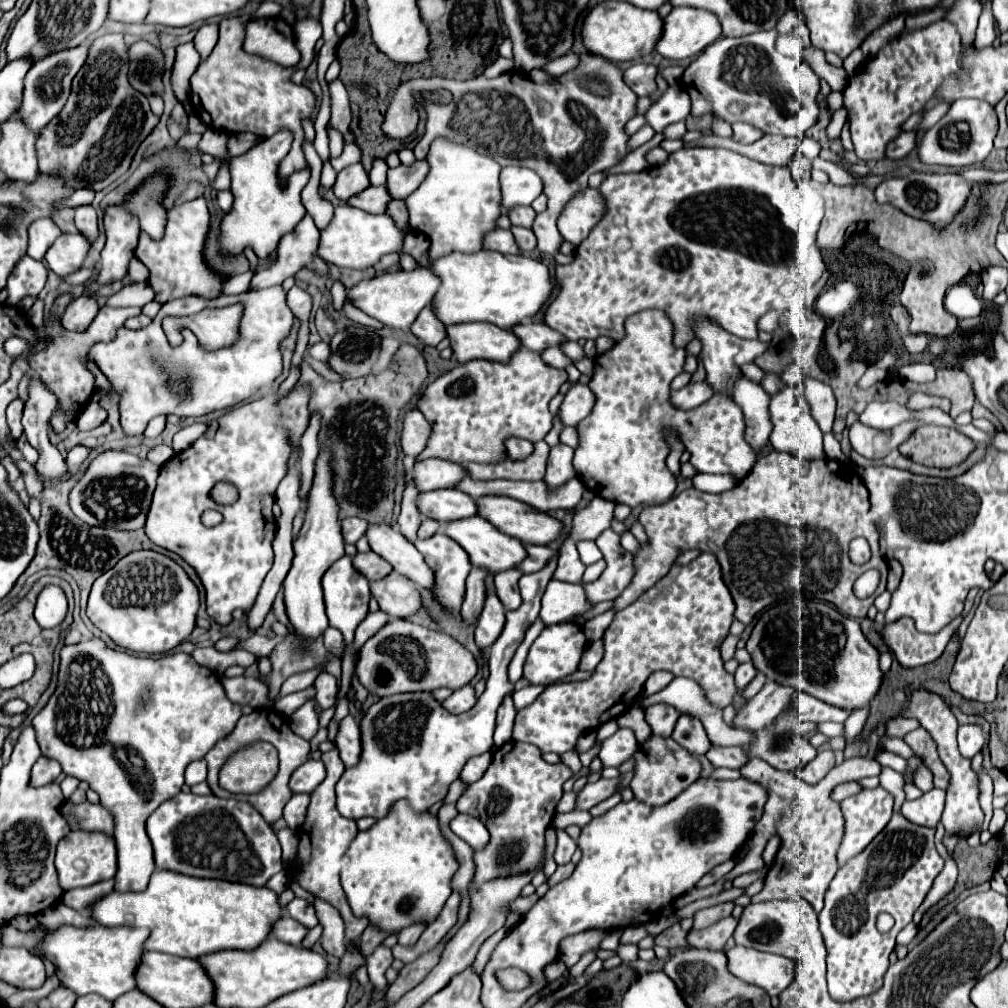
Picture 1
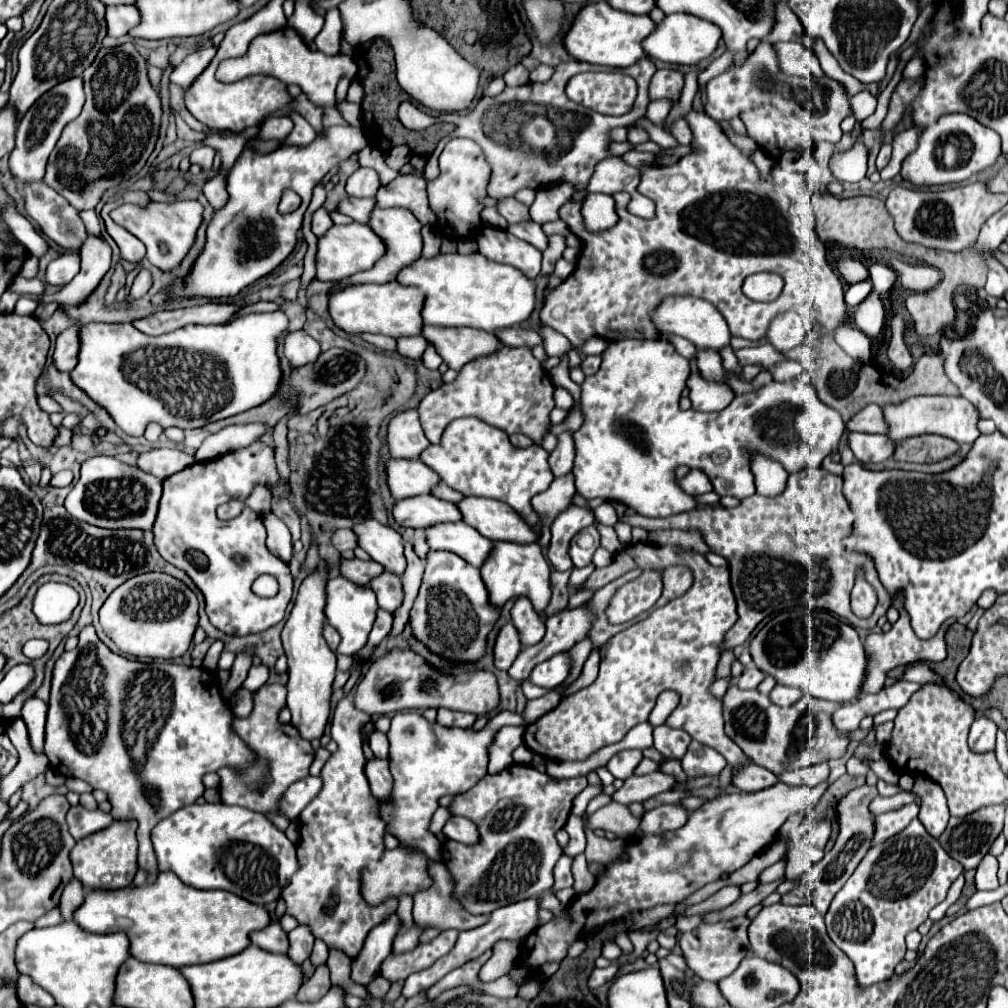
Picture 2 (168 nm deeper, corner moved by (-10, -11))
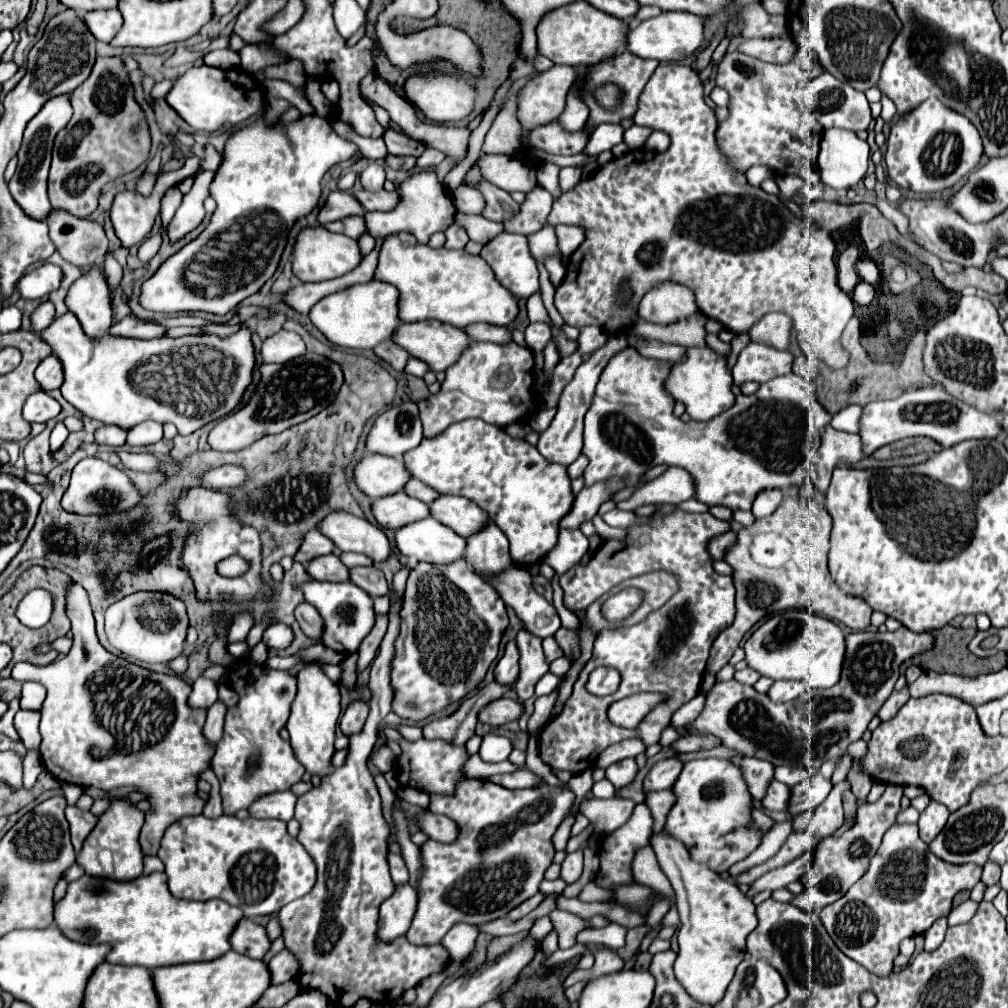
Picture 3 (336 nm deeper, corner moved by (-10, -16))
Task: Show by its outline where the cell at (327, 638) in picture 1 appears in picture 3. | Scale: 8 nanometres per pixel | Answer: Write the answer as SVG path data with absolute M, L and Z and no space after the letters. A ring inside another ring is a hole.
M301 602L297 608L295 608L295 618L303 630L305 636L309 638L315 638L315 640L321 640L321 632L323 632L323 620L319 616L319 612L307 604L307 602Z

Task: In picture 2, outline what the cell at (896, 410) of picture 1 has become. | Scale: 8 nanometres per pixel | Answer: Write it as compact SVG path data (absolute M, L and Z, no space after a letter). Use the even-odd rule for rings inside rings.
M869 405L851 419L847 429L849 431L861 431L861 433L883 433L883 435L887 435L889 423L887 423L883 409L879 405Z

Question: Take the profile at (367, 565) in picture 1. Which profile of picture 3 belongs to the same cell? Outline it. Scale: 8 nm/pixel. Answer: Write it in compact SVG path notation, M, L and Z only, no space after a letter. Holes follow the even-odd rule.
M335 554L317 556L307 564L307 574L313 580L329 580L329 582L347 582L349 580L349 568L341 564L341 560Z

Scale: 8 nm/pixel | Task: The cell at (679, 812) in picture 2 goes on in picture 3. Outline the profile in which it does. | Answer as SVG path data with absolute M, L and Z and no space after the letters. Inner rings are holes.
M663 832L651 838L651 848L655 850L659 866L675 890L681 918L681 928L677 932L679 954L673 966L675 978L695 1002L715 1006L725 996L725 988L733 980L733 972L745 956L747 934L757 926L755 904L739 892L733 882L723 880L717 872L693 862L683 844Z

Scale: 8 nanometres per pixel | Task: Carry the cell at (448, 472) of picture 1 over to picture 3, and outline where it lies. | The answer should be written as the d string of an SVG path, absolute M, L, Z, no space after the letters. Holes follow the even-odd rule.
M365 454L353 468L357 488L369 498L401 492L409 478L403 460L385 454Z

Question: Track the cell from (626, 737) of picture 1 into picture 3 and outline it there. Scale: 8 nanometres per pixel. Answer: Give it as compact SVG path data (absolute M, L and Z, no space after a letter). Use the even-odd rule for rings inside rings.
M625 758L621 762L615 762L611 764L607 770L607 780L615 786L615 788L623 788L627 784L633 782L635 774L637 774L637 764L635 764L635 758Z

